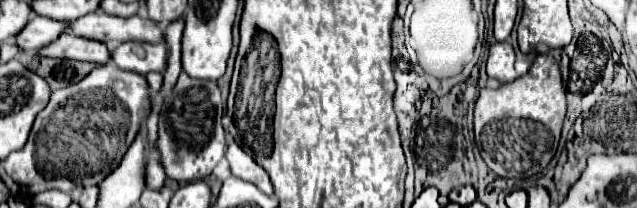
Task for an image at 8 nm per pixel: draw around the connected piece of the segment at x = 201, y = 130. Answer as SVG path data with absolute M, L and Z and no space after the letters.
M185 71L179 75L177 85L165 97L159 117L157 147L163 157L167 177L175 181L201 181L213 175L215 165L225 155L225 129L221 125L223 105L221 89L215 81L189 77Z

